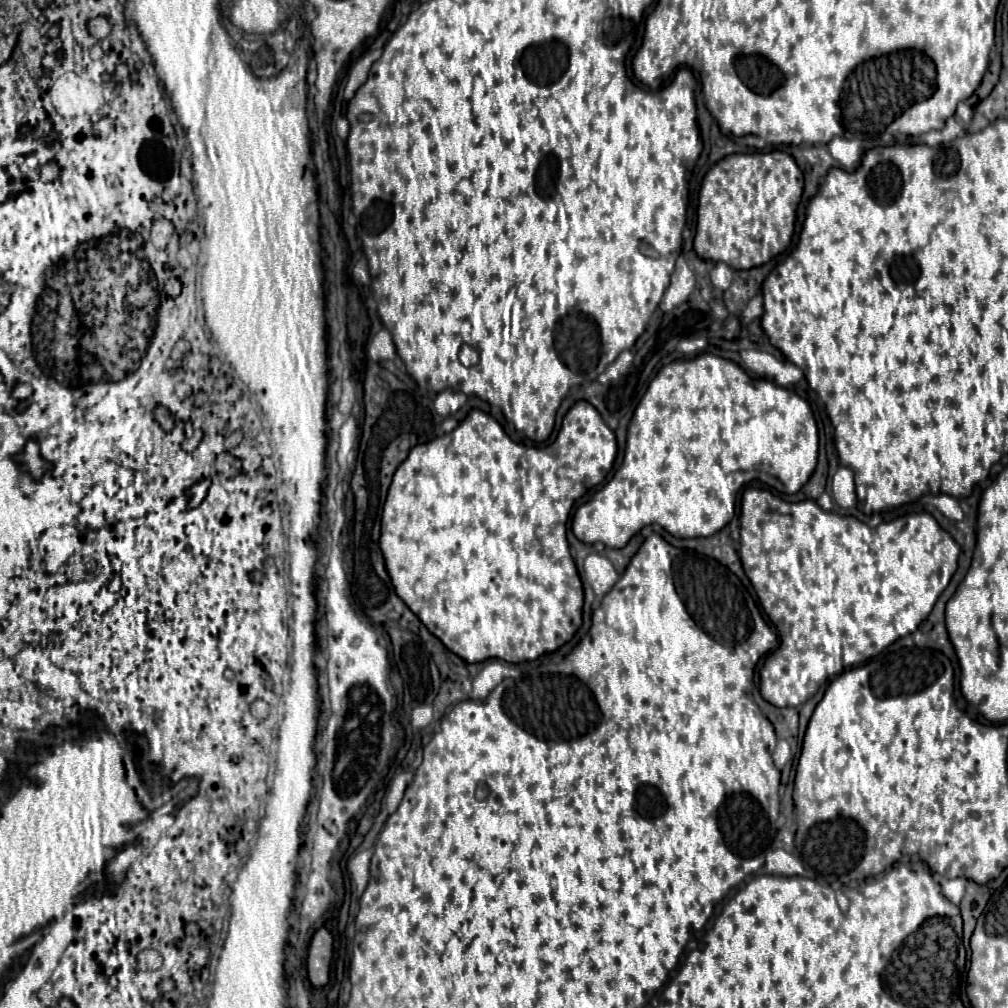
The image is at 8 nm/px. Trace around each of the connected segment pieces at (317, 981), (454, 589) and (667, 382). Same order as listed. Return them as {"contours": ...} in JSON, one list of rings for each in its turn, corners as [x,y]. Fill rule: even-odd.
{"contours":[[[[319,928],[309,944],[309,956],[307,956],[307,972],[309,982],[315,988],[321,988],[329,980],[329,962],[333,952],[333,936],[327,928]]],[[[579,400],[571,406],[571,410],[563,418],[555,442],[545,448],[528,447],[514,442],[503,432],[501,424],[493,416],[481,410],[471,410],[453,432],[443,434],[427,444],[417,444],[415,448],[411,448],[407,460],[403,460],[403,464],[399,464],[399,468],[395,470],[381,514],[379,546],[397,596],[411,608],[411,612],[427,626],[431,634],[435,634],[451,652],[461,656],[465,662],[483,662],[487,658],[501,658],[505,662],[525,662],[535,660],[545,652],[555,652],[559,646],[571,640],[571,636],[581,626],[583,606],[583,586],[565,538],[565,522],[569,520],[569,512],[575,500],[579,500],[589,488],[605,480],[605,476],[613,468],[615,454],[617,442],[613,430],[603,422],[599,412],[585,400]]],[[[709,352],[675,360],[651,380],[631,418],[621,468],[593,498],[575,510],[571,520],[573,534],[581,542],[601,542],[609,548],[623,548],[635,532],[649,524],[659,524],[677,538],[711,536],[733,518],[737,492],[753,480],[777,492],[795,494],[815,470],[817,442],[813,412],[795,392],[779,388],[771,380],[751,378],[735,362]]]]}

